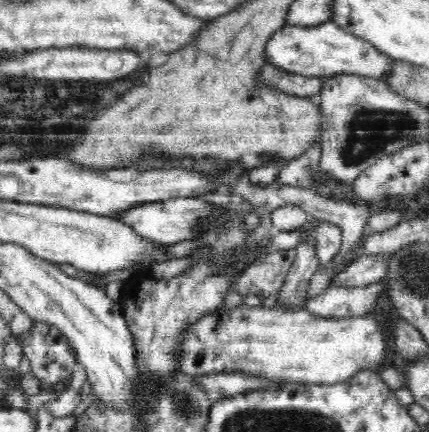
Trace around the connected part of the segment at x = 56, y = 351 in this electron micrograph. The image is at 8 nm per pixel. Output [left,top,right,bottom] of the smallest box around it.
[16,320,77,387]

